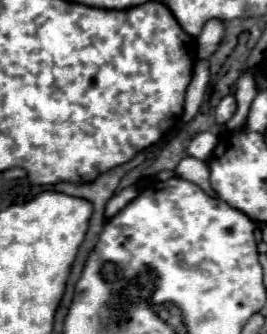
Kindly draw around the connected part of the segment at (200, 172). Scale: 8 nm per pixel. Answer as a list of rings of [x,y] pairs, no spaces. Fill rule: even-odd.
[[[186,156],[180,160],[180,164],[176,166],[176,174],[184,180],[190,180],[194,184],[198,184],[204,192],[208,192],[210,196],[214,196],[212,188],[210,188],[210,168],[206,160],[198,160],[192,156]]]

